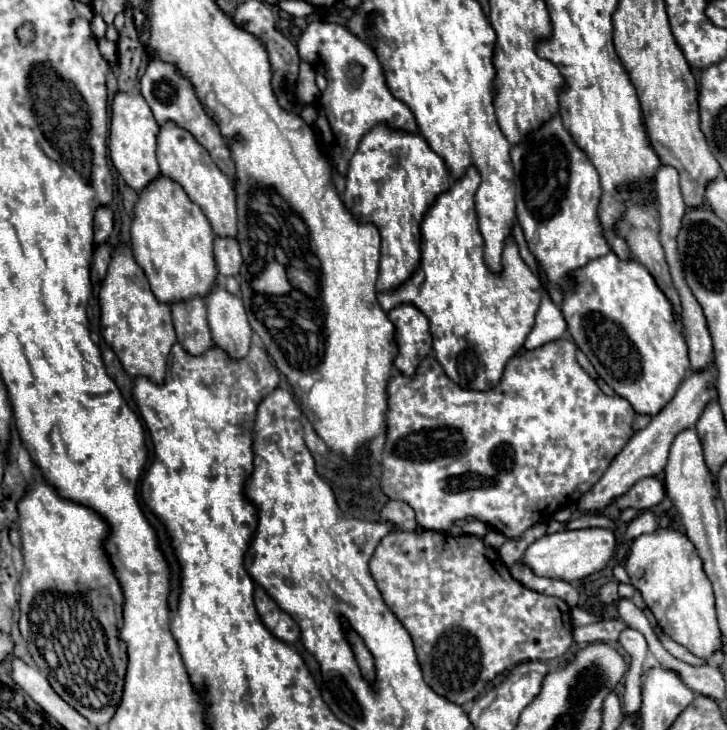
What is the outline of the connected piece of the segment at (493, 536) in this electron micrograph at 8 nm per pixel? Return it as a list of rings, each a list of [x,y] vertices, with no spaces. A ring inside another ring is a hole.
[[[494,529],[489,530],[486,536],[484,536],[485,544],[492,548],[496,548],[496,550],[498,550],[498,548],[500,548],[500,546],[502,546],[506,540],[507,537],[503,533]]]

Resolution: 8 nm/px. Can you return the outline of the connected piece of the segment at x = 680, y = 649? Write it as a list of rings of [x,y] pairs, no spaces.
[[[662,634],[662,638],[660,638],[660,642],[664,644],[664,648],[674,656],[674,658],[678,658],[678,660],[682,660],[682,662],[686,662],[686,664],[690,664],[690,666],[700,666],[700,664],[708,664],[708,660],[700,660],[700,658],[696,658],[696,656],[692,656],[684,646],[680,646],[680,644],[676,644],[676,642],[672,642],[666,634]]]

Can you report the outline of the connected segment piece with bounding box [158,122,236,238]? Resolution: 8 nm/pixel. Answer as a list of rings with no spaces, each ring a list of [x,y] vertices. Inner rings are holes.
[[[168,122],[160,126],[158,134],[158,164],[162,176],[168,176],[184,188],[188,198],[198,204],[204,216],[210,220],[212,230],[220,238],[236,238],[236,194],[232,182],[218,170],[210,154],[194,140],[190,132]]]

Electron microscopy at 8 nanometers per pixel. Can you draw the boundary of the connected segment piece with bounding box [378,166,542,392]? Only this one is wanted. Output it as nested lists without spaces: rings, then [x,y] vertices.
[[[468,168],[466,176],[456,180],[454,186],[440,194],[434,206],[426,212],[422,222],[422,260],[418,270],[412,274],[408,282],[404,282],[394,292],[378,294],[378,302],[384,312],[390,312],[402,302],[410,302],[416,306],[430,322],[430,332],[434,338],[434,352],[436,360],[442,364],[446,376],[456,382],[464,390],[492,390],[502,380],[502,372],[510,358],[522,348],[528,332],[534,324],[534,314],[540,306],[542,286],[540,280],[530,272],[530,268],[522,262],[516,242],[510,238],[504,254],[502,264],[504,270],[500,276],[494,276],[484,264],[484,240],[478,232],[478,220],[474,212],[474,192],[478,188],[478,172],[476,168]]]

